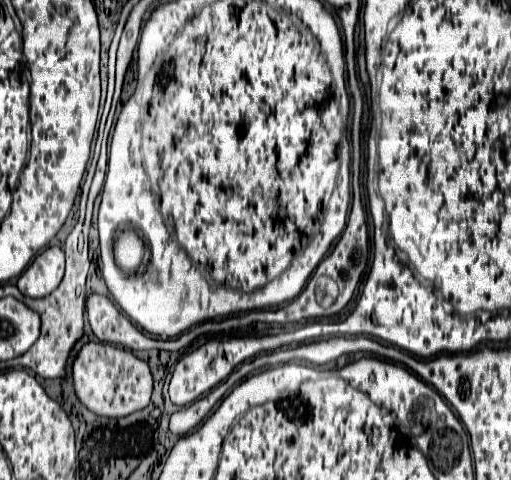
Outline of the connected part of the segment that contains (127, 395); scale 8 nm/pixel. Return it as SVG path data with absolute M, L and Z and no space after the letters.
M89 342L81 348L75 364L73 364L73 380L77 398L95 414L107 418L123 418L137 410L143 410L151 402L153 392L153 376L149 364L139 360L131 350Z

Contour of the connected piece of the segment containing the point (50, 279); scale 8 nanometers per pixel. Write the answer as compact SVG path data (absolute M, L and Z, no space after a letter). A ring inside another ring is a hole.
M51 246L41 252L31 266L19 276L17 288L23 296L43 298L51 294L59 282L63 280L65 272L65 252L59 246Z

